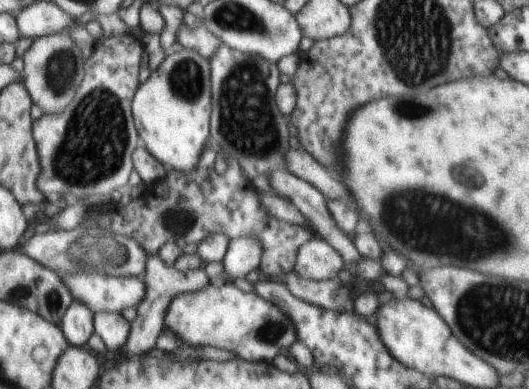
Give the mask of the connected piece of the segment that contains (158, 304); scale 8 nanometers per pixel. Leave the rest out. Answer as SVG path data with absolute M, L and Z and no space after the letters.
M157 254L149 256L145 281L148 282L148 296L145 297L143 303L136 308L135 319L131 321L131 335L129 335L129 341L127 341L127 345L125 345L127 351L121 351L119 355L123 355L123 353L127 353L127 355L141 355L141 353L143 353L141 357L145 357L147 351L157 349L155 347L155 345L157 345L157 339L165 333L165 317L167 317L169 307L171 307L171 301L173 301L177 295L181 295L181 293L204 289L208 284L208 277L202 268L182 272L175 266L169 267L169 265L165 265L165 261Z

